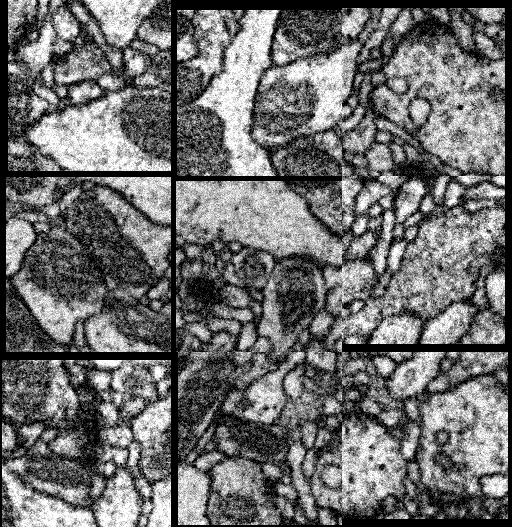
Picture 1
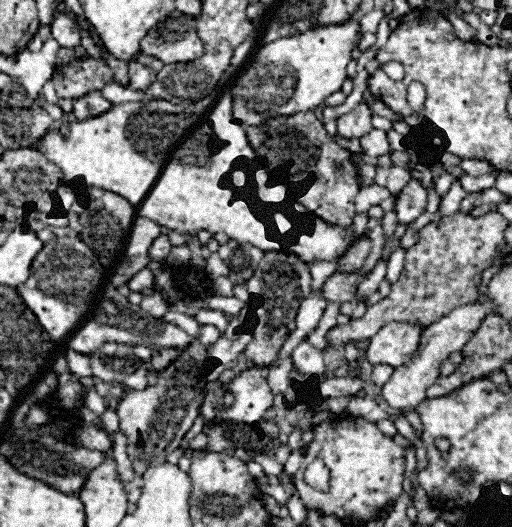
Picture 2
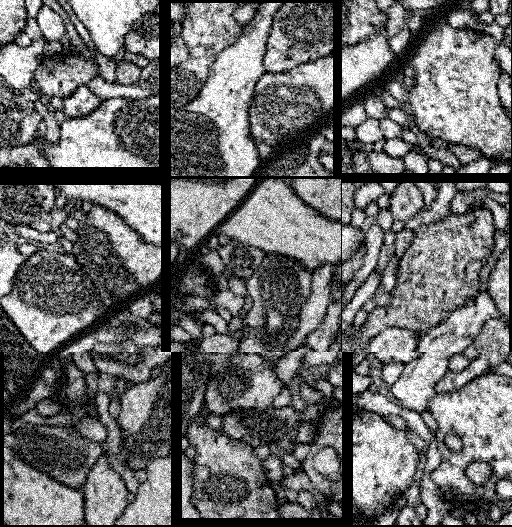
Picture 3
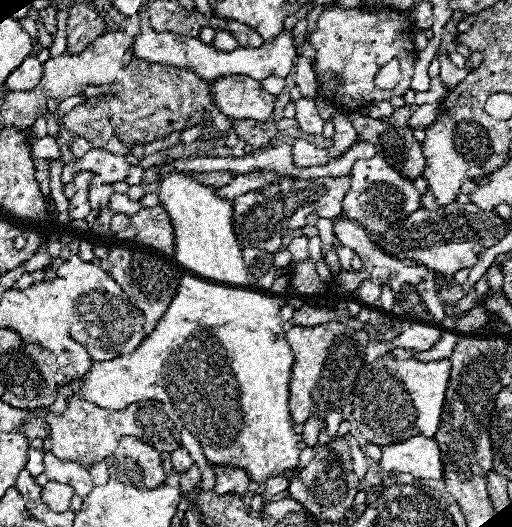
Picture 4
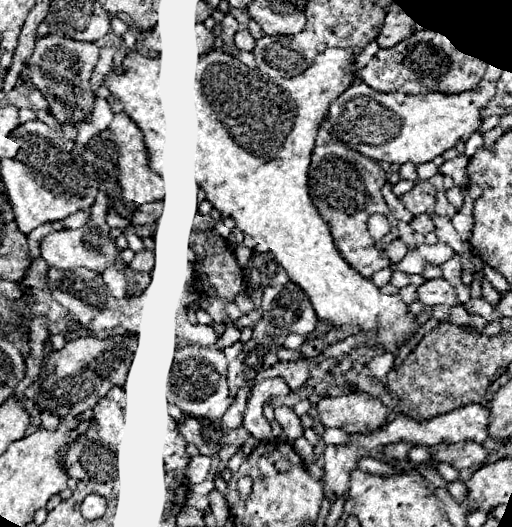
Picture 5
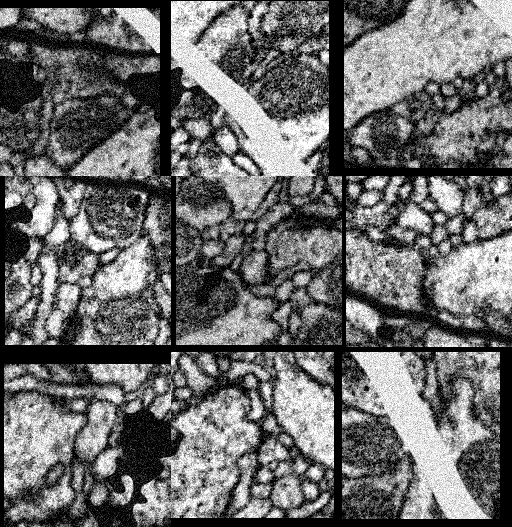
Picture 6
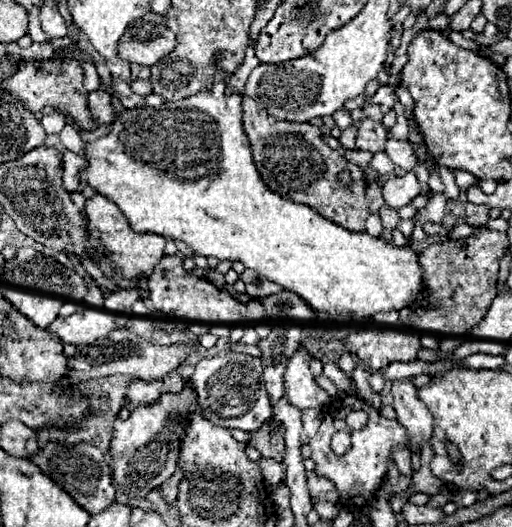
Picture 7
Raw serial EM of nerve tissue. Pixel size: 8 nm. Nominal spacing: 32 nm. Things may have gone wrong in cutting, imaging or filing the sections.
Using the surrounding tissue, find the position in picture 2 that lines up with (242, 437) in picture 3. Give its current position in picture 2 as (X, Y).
(233, 452)

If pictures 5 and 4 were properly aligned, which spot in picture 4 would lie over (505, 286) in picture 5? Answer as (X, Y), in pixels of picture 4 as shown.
(39, 168)

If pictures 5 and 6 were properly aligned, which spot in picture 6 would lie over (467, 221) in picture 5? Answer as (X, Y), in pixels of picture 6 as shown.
(236, 495)

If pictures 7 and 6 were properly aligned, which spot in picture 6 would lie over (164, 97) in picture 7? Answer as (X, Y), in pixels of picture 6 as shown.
(185, 261)

